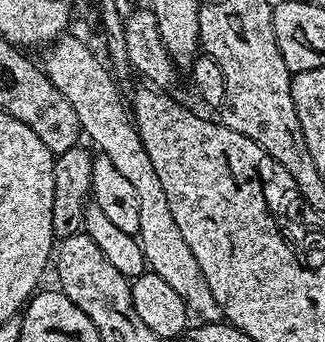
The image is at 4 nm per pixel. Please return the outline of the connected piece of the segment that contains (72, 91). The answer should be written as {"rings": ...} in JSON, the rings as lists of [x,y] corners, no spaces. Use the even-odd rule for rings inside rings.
{"rings":[[[70,32],[53,39],[43,50],[46,51],[40,57],[42,71],[48,80],[52,80],[52,84],[56,84],[56,88],[60,88],[64,100],[72,104],[82,125],[83,135],[94,141],[93,149],[100,152],[101,157],[112,160],[113,166],[132,183],[132,189],[136,191],[136,208],[140,212],[140,228],[136,237],[142,246],[147,267],[182,297],[187,311],[198,317],[195,319],[202,322],[223,321],[220,304],[216,304],[216,296],[212,296],[212,288],[208,288],[208,280],[204,280],[200,264],[196,264],[196,256],[192,256],[192,248],[188,248],[188,244],[184,244],[184,236],[180,236],[180,227],[172,217],[172,208],[168,208],[168,196],[164,196],[164,187],[156,177],[156,168],[152,168],[152,159],[144,149],[124,96],[122,98],[118,92],[118,84],[107,63],[101,57],[98,59]]]}

